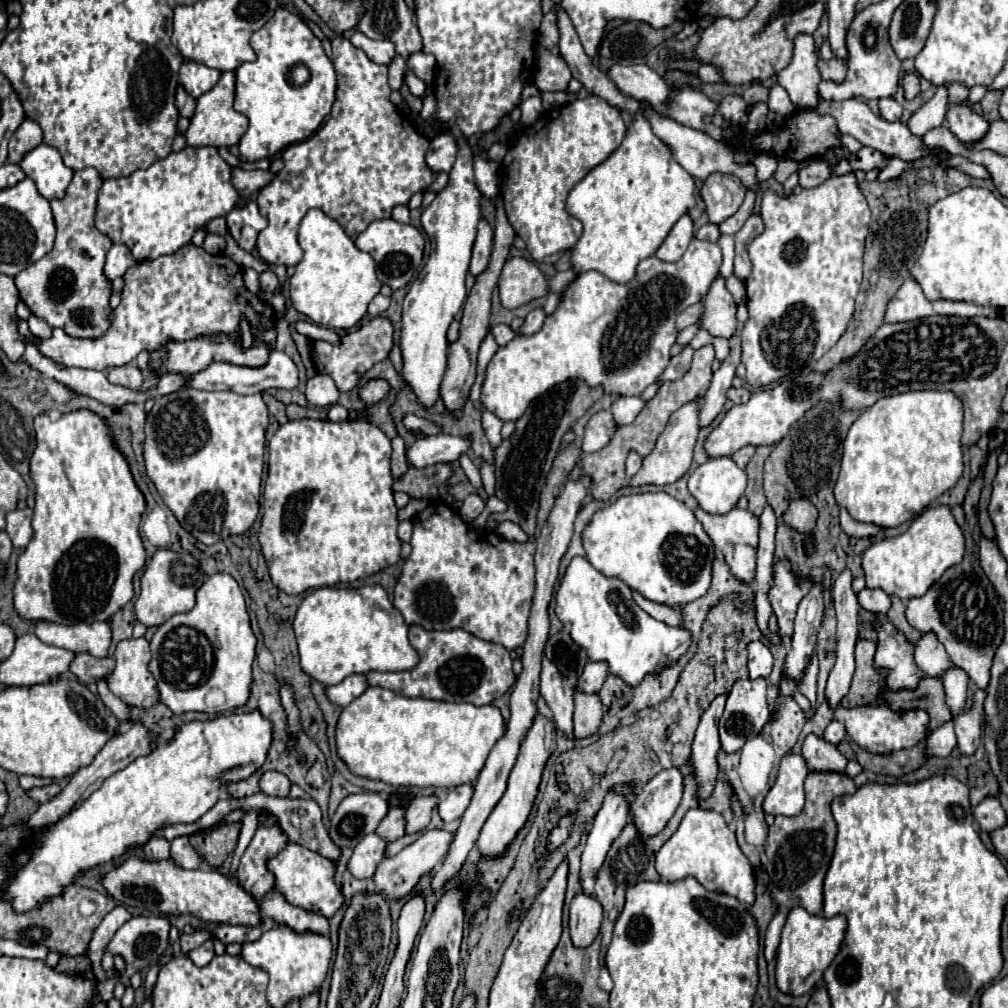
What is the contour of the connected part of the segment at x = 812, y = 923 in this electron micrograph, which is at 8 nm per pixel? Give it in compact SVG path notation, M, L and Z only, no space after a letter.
M793 907L787 915L787 923L781 933L781 945L777 949L777 987L789 995L803 995L811 991L821 979L833 957L837 955L845 937L845 917L819 917L801 907Z

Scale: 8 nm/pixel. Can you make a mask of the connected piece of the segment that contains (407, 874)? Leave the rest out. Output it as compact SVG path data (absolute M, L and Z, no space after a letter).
M433 829L433 831L425 831L415 843L411 843L409 847L405 847L401 853L397 853L395 857L385 857L381 859L381 863L377 865L377 871L373 875L373 883L375 883L375 889L379 893L383 893L389 901L395 901L395 899L401 899L401 897L407 897L415 885L421 881L421 877L425 877L427 873L431 873L445 857L447 849L449 849L449 843L453 839L453 833L451 831L445 831L445 829Z

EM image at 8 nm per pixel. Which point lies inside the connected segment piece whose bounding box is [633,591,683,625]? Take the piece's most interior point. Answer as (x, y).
(668, 615)

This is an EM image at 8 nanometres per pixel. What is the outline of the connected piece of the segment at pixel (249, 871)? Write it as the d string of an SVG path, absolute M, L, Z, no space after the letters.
M259 813L259 825L257 831L243 853L236 872L239 885L249 891L257 901L261 901L271 889L275 889L275 877L267 869L267 861L273 859L285 845L289 843L287 835L283 829L275 825L265 825L263 823L263 813Z

